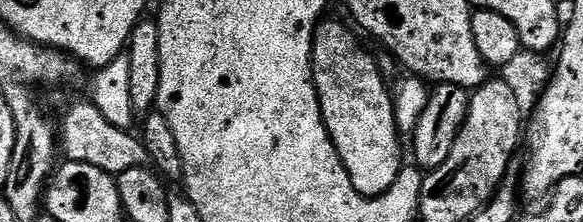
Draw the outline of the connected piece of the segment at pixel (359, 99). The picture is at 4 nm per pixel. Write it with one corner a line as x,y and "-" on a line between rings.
323,20
314,29
314,87
318,93
318,103
326,131
334,142
336,152
348,168
348,176
352,176
352,184
356,192
365,198
378,198
387,194
396,184
396,176
401,172
404,159
402,159
402,142
394,115
394,100
391,87
386,87
382,79
382,70
378,62
358,43
358,38
342,22
329,22

